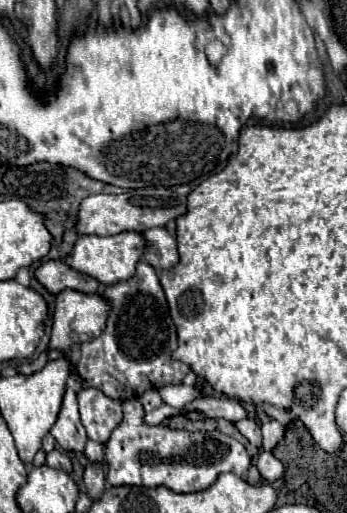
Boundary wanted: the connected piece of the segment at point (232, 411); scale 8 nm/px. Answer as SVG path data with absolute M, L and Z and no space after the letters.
M215 396L199 398L199 400L193 400L191 404L187 404L183 410L185 412L197 410L197 412L203 412L205 416L209 416L209 418L225 418L229 422L237 422L237 420L247 418L245 406L239 400L233 400L233 398L227 398L227 396L223 396L223 398L215 398Z

